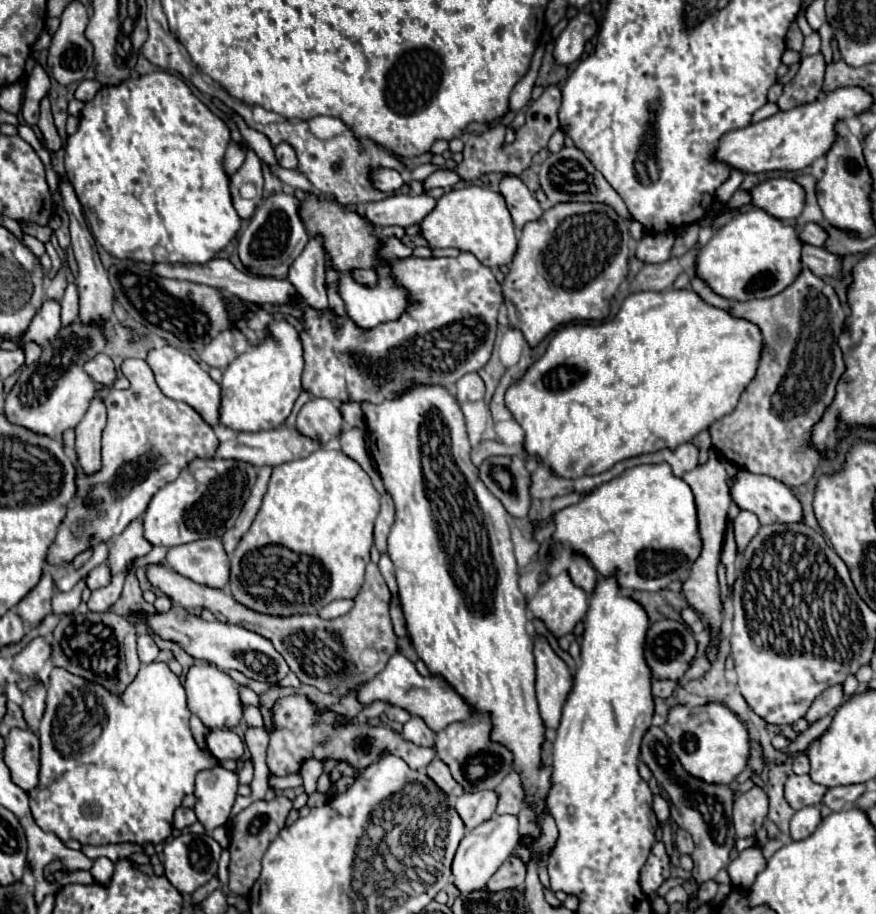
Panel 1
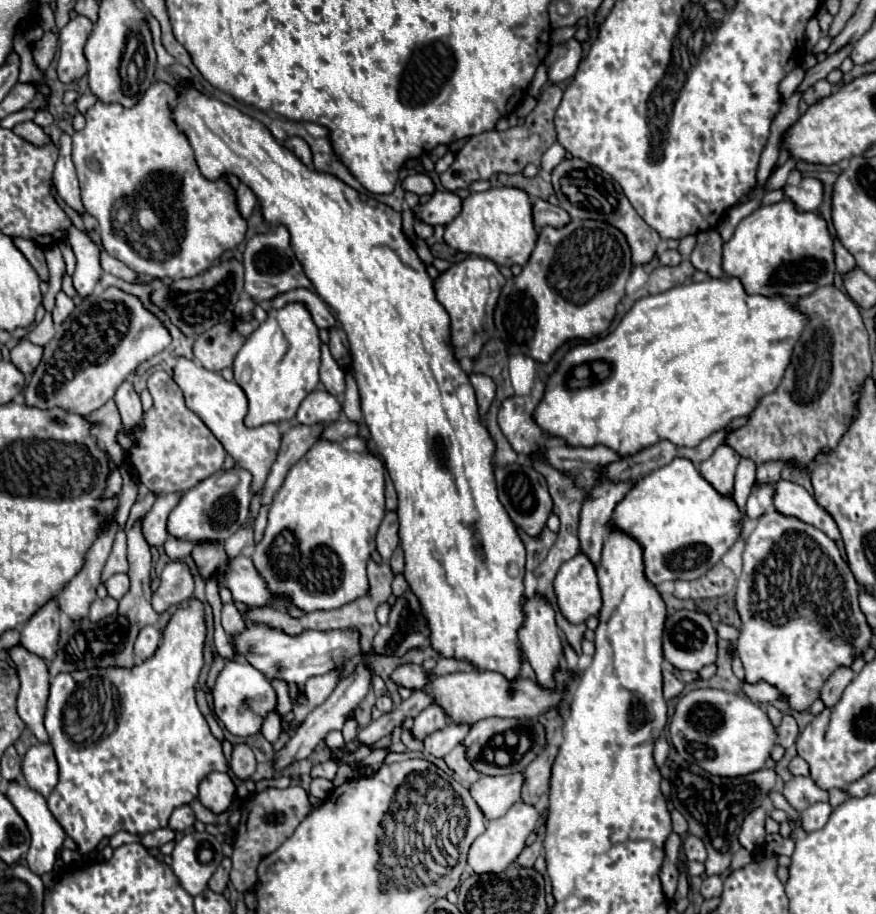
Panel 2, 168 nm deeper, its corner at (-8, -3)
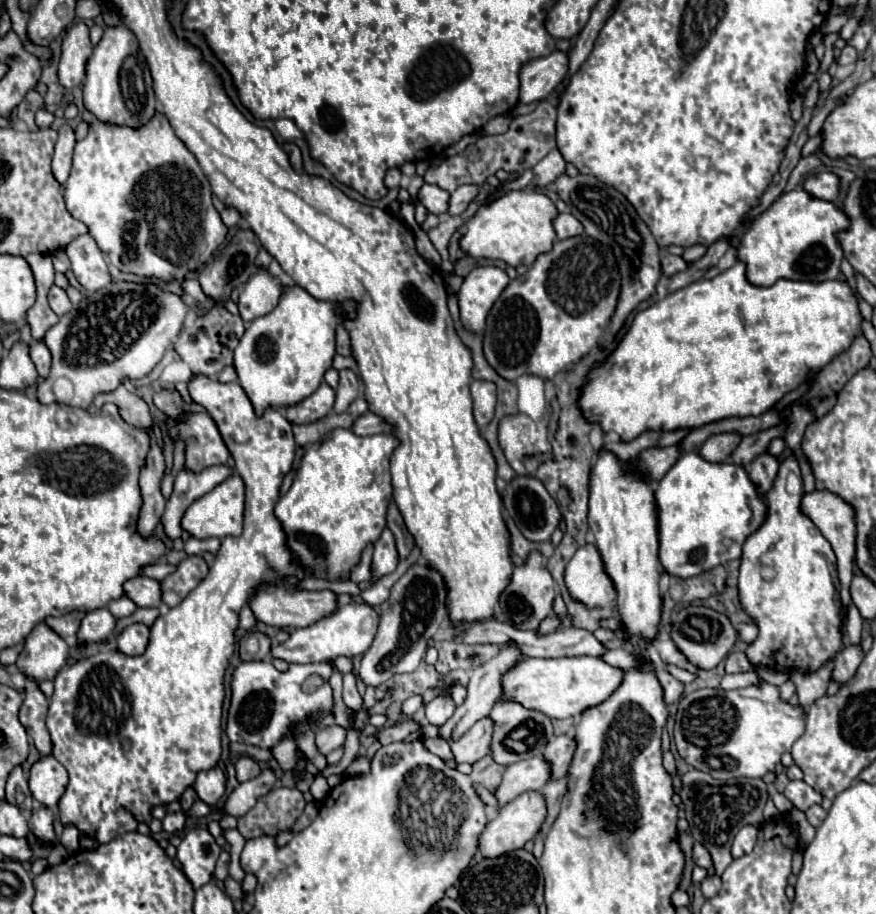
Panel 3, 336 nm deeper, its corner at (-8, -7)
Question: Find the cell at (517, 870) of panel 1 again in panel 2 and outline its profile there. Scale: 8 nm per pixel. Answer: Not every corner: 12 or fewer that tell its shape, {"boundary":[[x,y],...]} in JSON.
{"boundary":[[543,829],[537,841],[525,847],[515,859],[515,865],[535,865],[543,845]]}

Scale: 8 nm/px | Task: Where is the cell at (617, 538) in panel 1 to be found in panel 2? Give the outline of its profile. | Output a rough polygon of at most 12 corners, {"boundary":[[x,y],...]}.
{"boundary":[[689,459],[639,479],[609,521],[645,577],[697,579],[745,515]]}

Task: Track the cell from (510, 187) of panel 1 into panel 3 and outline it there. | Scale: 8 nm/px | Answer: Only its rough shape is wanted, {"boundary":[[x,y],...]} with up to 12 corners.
{"boundary":[[571,213],[553,221],[561,241],[585,233]]}

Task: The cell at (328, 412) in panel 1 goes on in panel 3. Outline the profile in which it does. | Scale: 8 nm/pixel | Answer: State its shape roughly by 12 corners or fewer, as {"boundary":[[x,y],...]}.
{"boundary":[[323,381],[313,395],[285,417],[292,424],[313,423],[333,409],[335,391]]}

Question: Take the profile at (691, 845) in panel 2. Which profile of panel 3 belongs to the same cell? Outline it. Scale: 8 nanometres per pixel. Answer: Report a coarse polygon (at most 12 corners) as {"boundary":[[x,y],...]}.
{"boundary":[[701,843],[693,847],[693,861],[705,869],[713,867],[711,855]]}

